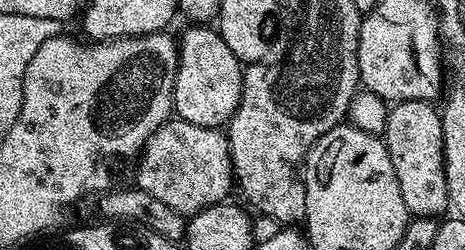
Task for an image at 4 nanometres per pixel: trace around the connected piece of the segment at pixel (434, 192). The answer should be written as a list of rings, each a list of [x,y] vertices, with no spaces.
[[[396,101],[388,108],[387,125],[385,130],[385,140],[387,142],[387,150],[389,151],[389,159],[393,163],[393,171],[397,171],[397,187],[401,187],[401,199],[405,199],[405,207],[408,214],[412,218],[416,217],[434,217],[442,218],[443,212],[449,209],[449,187],[445,179],[445,159],[443,158],[443,119],[440,110],[436,108],[430,101]]]

